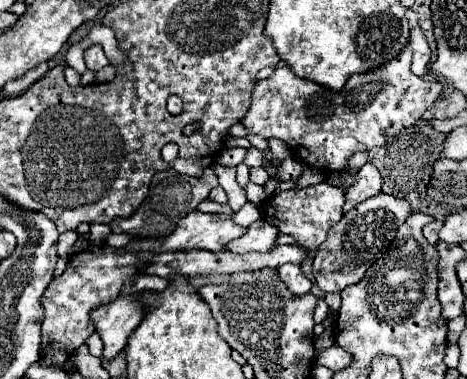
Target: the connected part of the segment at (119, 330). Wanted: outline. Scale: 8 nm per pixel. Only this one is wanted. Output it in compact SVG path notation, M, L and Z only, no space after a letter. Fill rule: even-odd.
M137 294L119 296L115 302L97 308L91 316L95 330L103 340L103 356L107 362L113 360L127 344L129 334L139 326L145 316L145 306L139 302Z

